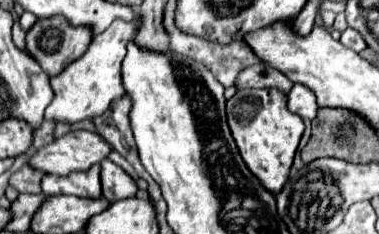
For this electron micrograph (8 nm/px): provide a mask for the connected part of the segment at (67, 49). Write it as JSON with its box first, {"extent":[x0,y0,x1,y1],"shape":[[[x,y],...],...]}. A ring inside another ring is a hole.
{"extent":[26,20,90,76],"shape":[[[36,20],[26,32],[26,50],[48,76],[56,76],[90,46],[86,28],[70,28],[66,20]]]}

